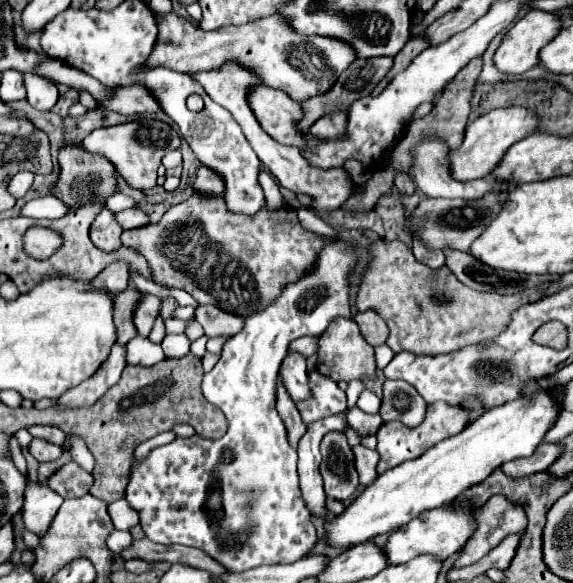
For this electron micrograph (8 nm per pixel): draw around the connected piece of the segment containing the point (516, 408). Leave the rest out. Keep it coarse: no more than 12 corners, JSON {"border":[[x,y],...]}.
{"border":[[547,391],[485,411],[381,473],[341,515],[347,549],[451,503],[531,455],[557,407]]}

